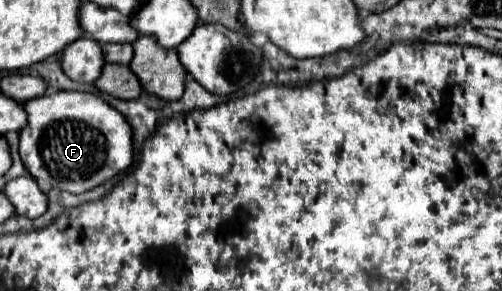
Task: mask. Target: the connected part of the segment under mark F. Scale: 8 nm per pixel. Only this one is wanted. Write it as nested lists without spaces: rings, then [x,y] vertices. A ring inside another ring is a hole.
[[[51,92],[41,98],[27,100],[23,108],[27,114],[27,124],[19,130],[19,154],[25,170],[37,182],[49,182],[57,190],[83,194],[129,168],[133,160],[129,124],[125,124],[125,118],[99,96],[87,92]]]

